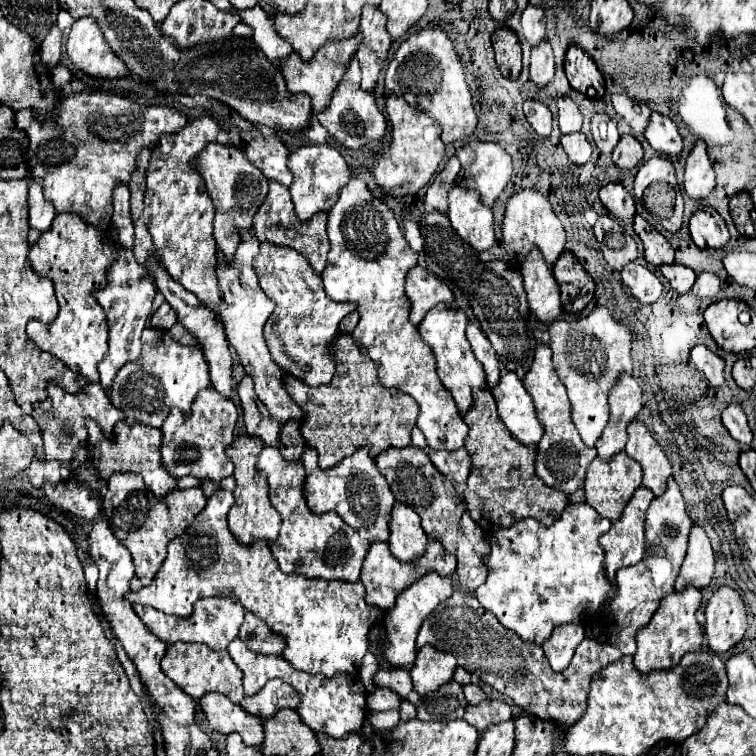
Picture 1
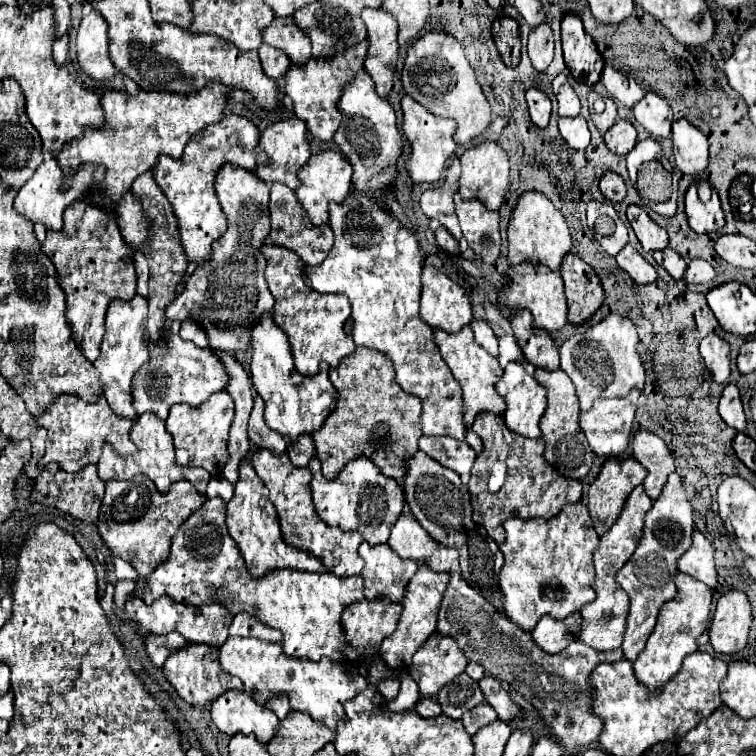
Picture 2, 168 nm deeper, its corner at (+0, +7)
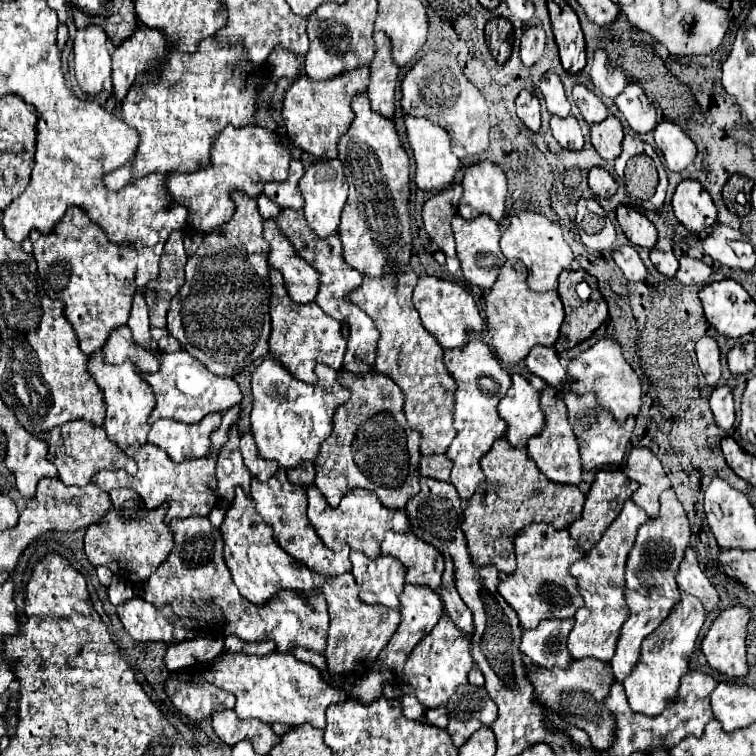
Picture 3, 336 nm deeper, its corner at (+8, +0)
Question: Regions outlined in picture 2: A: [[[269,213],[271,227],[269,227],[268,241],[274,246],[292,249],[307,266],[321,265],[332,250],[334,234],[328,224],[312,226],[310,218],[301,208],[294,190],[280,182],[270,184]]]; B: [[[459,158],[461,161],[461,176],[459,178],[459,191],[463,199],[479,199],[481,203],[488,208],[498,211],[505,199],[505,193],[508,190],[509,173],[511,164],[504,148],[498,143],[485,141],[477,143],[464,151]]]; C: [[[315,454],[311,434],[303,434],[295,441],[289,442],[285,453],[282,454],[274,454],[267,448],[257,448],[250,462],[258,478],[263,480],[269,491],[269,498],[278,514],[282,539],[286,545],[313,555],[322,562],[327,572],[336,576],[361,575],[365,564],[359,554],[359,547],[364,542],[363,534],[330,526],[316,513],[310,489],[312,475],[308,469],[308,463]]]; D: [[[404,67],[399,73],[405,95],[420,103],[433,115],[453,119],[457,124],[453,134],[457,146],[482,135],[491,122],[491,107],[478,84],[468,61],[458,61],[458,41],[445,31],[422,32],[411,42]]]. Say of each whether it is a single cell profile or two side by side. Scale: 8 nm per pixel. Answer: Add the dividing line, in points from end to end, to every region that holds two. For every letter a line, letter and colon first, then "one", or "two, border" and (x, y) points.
A: one
B: one
C: two, border (285, 452), (288, 458), (297, 466), (307, 466)
D: one

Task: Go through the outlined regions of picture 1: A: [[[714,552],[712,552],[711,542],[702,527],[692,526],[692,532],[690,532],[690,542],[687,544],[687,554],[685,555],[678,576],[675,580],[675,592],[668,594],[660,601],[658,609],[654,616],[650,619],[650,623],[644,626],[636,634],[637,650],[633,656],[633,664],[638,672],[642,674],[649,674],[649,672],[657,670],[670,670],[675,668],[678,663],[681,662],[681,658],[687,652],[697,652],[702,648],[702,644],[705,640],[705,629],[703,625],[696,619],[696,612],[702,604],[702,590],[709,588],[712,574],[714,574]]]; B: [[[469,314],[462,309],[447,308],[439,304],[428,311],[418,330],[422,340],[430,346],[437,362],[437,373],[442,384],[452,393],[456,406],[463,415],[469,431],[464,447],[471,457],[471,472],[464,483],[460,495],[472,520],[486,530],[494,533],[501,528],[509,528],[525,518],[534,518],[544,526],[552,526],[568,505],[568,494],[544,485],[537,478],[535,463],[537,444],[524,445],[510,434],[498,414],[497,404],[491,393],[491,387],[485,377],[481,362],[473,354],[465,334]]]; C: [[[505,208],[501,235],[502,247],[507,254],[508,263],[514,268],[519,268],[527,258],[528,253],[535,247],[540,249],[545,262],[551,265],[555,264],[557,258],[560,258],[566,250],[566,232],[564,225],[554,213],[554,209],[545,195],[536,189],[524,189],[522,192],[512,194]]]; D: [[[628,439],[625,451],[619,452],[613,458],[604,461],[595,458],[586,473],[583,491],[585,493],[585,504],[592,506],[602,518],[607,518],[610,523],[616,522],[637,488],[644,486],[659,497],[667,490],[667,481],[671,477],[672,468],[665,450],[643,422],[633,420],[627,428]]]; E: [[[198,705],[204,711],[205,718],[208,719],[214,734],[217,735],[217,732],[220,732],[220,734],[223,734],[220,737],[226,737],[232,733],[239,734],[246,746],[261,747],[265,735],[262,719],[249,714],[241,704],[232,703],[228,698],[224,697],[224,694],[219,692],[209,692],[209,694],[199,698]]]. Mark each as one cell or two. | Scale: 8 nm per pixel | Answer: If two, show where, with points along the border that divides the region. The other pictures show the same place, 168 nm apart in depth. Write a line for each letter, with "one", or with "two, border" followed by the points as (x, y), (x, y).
A: two, border (675, 591), (689, 584), (695, 585), (700, 591)
B: two, border (490, 390), (479, 389), (473, 395), (471, 407), (463, 415)
C: one
D: two, border (625, 450), (642, 471), (641, 485)
E: one

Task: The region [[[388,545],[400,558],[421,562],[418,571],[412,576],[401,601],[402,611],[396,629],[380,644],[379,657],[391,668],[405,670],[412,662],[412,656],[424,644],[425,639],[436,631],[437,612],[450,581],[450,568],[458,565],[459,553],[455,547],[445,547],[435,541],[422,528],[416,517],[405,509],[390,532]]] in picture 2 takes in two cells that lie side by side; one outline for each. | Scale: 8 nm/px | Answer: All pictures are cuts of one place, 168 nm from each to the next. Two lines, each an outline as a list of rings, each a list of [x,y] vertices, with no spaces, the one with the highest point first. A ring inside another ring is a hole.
[[[405,509],[390,532],[390,538],[388,538],[388,545],[390,548],[399,555],[400,558],[414,559],[419,562],[429,565],[430,568],[436,572],[450,572],[450,568],[454,565],[458,565],[459,553],[455,547],[445,547],[442,543],[435,541],[430,534],[422,528],[422,525],[418,523],[416,517]]]
[[[421,562],[412,576],[401,601],[402,611],[396,629],[380,644],[379,657],[391,668],[405,670],[412,656],[424,644],[425,639],[436,631],[437,612],[450,581],[450,572],[436,572]]]

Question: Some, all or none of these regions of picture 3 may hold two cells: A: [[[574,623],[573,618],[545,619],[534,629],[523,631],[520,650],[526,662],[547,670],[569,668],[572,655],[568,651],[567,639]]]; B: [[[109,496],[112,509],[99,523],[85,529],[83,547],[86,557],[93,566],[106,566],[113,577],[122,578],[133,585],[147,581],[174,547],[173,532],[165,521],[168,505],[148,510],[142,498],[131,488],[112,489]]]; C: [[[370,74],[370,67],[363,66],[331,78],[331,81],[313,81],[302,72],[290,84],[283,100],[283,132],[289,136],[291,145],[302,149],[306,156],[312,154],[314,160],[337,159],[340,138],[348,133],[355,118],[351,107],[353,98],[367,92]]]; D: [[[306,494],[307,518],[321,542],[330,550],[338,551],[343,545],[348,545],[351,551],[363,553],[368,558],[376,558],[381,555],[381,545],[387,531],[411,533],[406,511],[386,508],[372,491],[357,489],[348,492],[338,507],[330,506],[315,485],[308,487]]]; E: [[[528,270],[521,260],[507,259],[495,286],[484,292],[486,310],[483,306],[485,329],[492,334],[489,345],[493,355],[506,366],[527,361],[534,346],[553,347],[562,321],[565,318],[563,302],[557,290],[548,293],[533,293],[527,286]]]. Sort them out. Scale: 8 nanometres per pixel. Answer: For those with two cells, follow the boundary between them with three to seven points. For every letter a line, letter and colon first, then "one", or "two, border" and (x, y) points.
A: one
B: one
C: one
D: one
E: one

